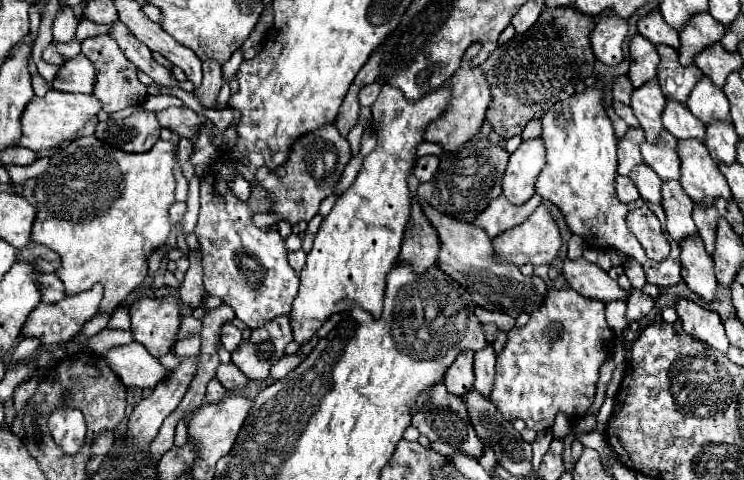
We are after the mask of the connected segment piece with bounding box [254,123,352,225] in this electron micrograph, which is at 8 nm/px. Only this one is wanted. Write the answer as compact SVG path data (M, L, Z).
M326 123L320 129L302 135L290 147L284 165L276 167L274 171L266 167L258 169L254 181L268 193L270 211L282 215L290 225L296 225L298 221L310 221L318 213L318 205L332 195L350 157L352 151L348 139L338 133L338 127L334 123Z

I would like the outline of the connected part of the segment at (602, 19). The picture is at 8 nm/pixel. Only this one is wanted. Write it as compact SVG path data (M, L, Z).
M608 9L598 17L596 29L590 35L592 51L598 61L606 65L618 65L624 55L622 55L622 43L628 33L628 21L618 17L614 11Z

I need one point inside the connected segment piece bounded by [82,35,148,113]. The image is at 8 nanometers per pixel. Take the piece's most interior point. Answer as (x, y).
(117, 85)

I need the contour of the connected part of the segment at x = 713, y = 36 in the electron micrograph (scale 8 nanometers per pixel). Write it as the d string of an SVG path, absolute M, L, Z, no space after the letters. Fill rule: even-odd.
M698 13L680 33L680 63L692 65L694 57L704 51L706 47L718 43L726 33L726 27L718 21L714 21L708 13Z

